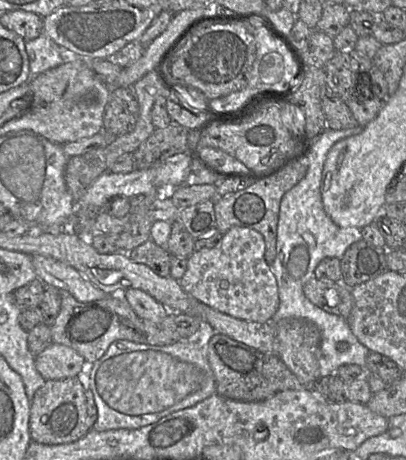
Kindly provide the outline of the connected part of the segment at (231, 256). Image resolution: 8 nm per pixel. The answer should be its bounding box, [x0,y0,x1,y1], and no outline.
[179,227,279,322]

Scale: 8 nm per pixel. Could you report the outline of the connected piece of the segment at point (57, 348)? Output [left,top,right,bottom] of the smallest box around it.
[35,343,84,381]

